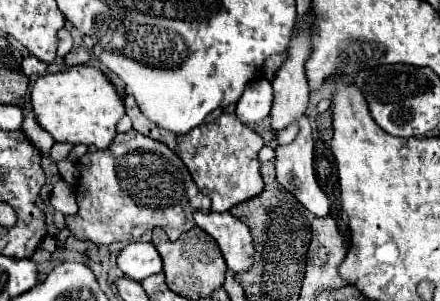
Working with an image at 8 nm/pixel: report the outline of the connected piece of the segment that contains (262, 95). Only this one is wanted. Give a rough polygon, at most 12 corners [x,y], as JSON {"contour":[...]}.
{"contour":[[260,77],[242,93],[234,113],[244,125],[268,117],[272,85]]}

